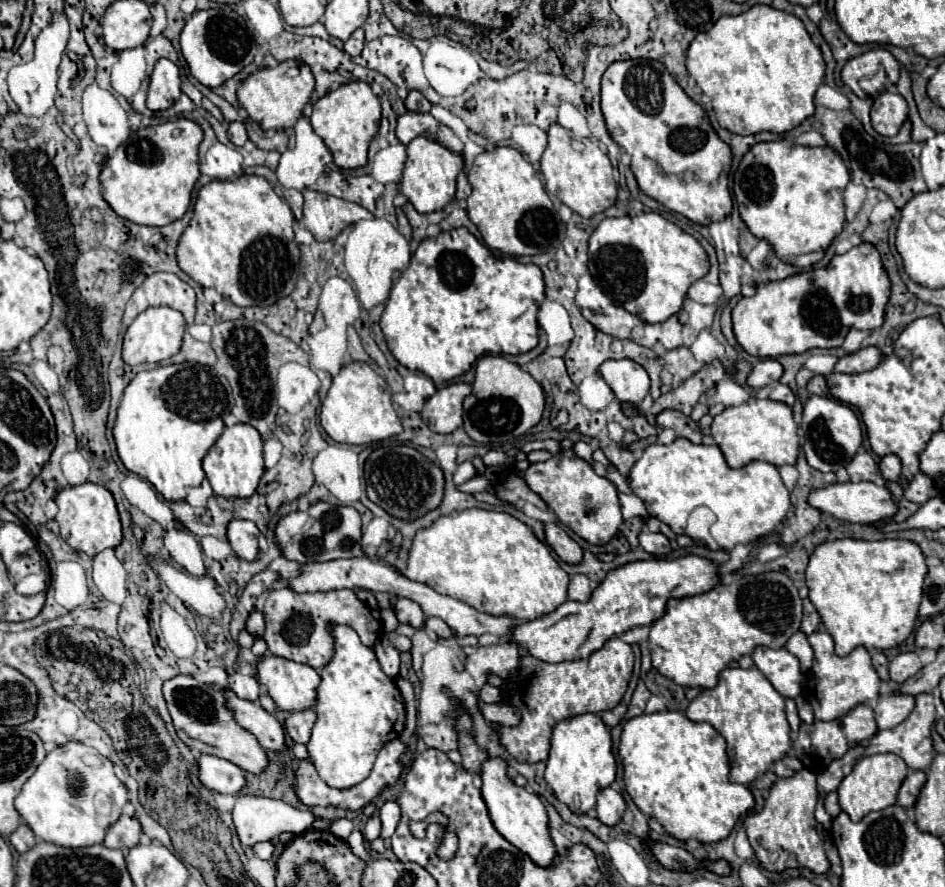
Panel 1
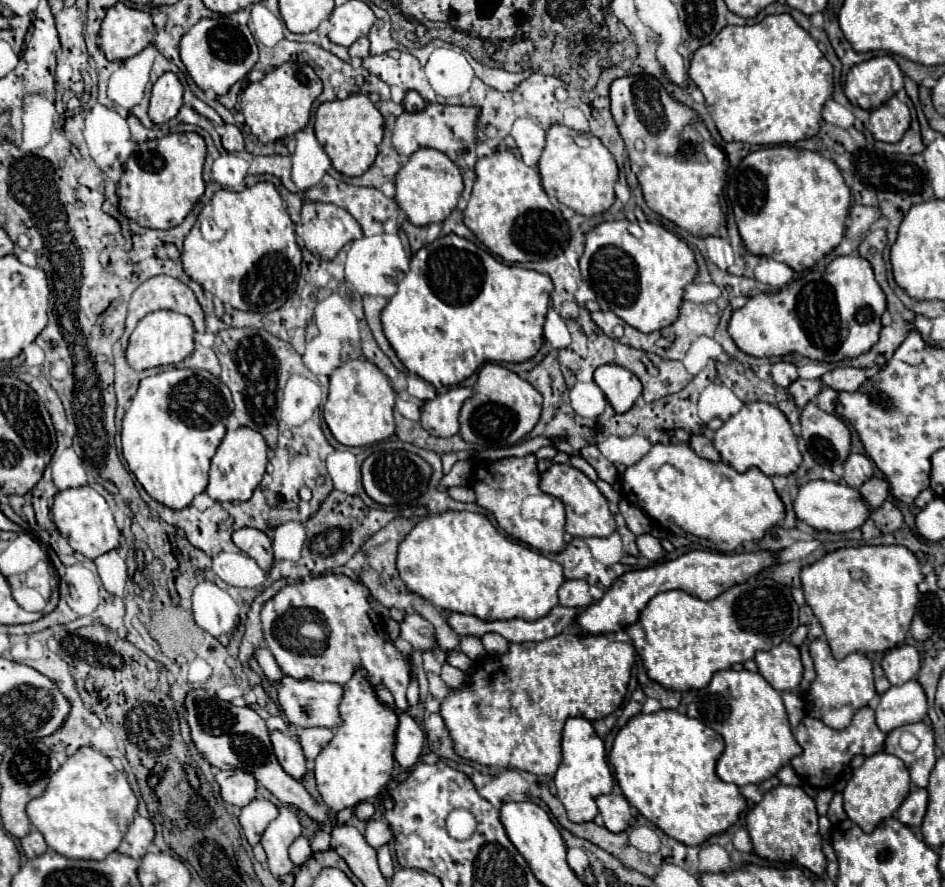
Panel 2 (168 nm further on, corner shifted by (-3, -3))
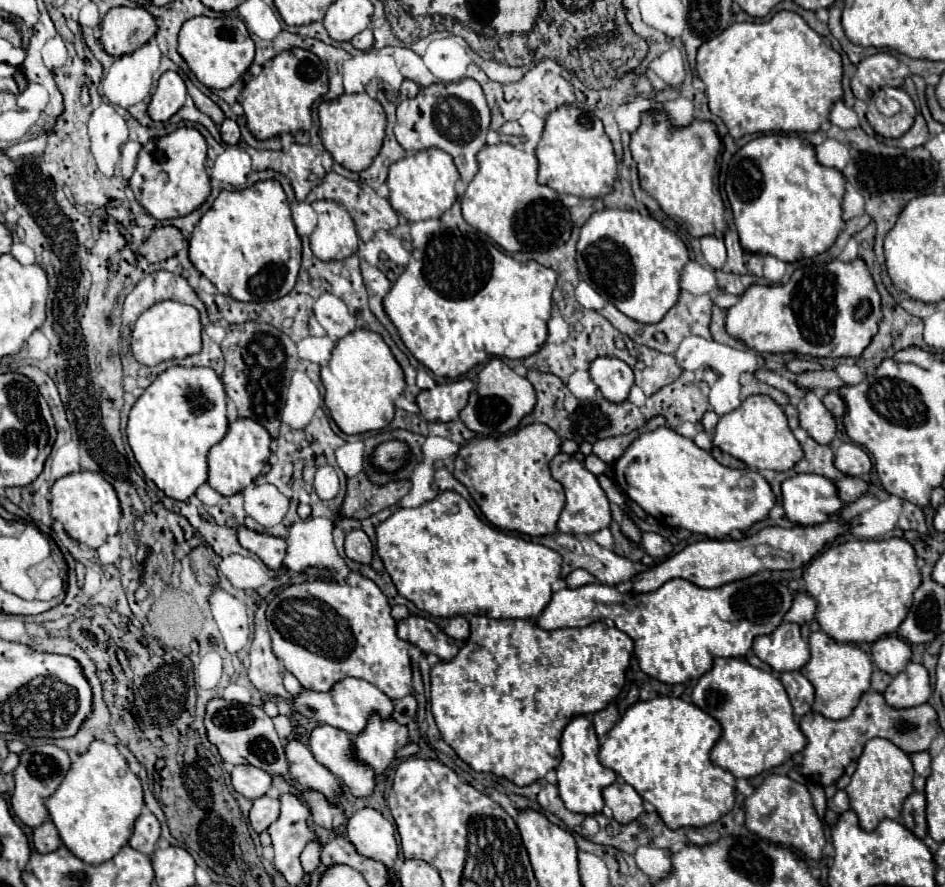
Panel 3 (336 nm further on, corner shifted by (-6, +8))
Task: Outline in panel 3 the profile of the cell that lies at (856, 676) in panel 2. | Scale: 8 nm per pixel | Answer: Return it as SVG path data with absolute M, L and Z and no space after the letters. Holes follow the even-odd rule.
M821 630L809 636L809 648L811 648L811 660L803 666L801 674L815 686L813 710L831 720L847 718L853 712L855 704L859 702L859 696L869 690L869 680L873 670L871 658L861 648L835 642Z

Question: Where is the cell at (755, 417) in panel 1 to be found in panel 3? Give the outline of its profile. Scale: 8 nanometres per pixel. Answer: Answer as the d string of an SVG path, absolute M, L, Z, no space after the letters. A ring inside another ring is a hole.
M749 396L737 410L721 416L713 434L713 444L721 452L739 458L753 470L769 468L785 472L803 458L803 450L789 430L783 408L775 404L769 396Z

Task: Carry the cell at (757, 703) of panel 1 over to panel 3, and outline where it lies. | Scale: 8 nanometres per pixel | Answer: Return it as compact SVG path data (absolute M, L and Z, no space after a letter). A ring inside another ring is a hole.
M715 658L713 668L699 678L691 700L719 720L723 734L709 758L715 766L731 772L735 778L751 778L775 768L801 752L807 744L807 738L793 718L781 680L771 672L751 666L747 660Z

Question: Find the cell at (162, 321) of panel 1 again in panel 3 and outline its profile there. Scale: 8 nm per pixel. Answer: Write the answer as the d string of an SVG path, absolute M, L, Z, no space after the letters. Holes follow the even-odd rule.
M165 300L159 304L153 304L147 312L143 312L133 328L131 334L131 352L139 364L145 366L157 366L165 360L185 358L191 354L197 354L201 350L201 320L199 312L193 306Z

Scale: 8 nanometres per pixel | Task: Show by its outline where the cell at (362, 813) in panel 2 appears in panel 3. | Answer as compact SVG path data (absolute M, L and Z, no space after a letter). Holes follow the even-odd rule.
M327 724L317 726L309 738L309 750L315 760L329 768L343 784L353 792L353 796L371 796L375 788L375 772L371 766L359 762L353 754L351 734L331 728Z

